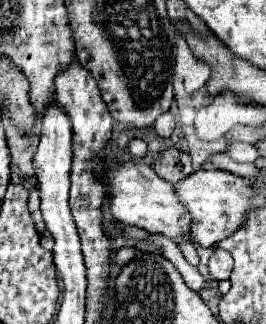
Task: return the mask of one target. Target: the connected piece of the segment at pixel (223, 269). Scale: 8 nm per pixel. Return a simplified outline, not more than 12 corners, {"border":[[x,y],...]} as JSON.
{"border":[[215,250],[209,260],[213,280],[229,280],[233,258]]}

